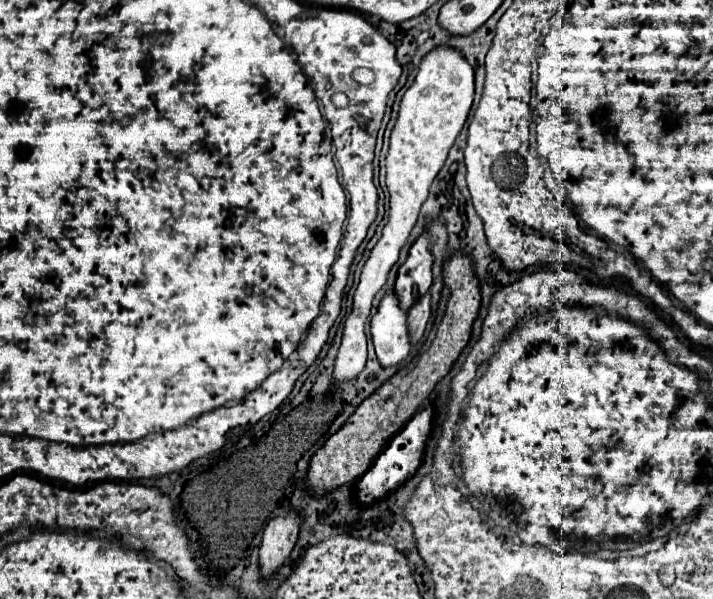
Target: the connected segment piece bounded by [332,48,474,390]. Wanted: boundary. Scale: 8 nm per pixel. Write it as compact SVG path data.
M454 48L432 50L422 60L414 84L402 96L398 120L392 128L390 148L386 154L386 186L390 192L390 216L382 230L380 240L372 248L370 258L366 260L360 274L360 284L354 292L352 312L348 314L342 332L342 344L332 378L332 390L340 388L346 380L356 378L364 370L366 364L364 326L372 308L372 300L376 292L384 286L392 264L398 260L400 248L406 244L410 230L416 224L418 212L424 200L428 198L430 184L436 178L438 170L444 166L448 150L452 148L456 136L460 134L468 118L472 96L474 96L474 70Z

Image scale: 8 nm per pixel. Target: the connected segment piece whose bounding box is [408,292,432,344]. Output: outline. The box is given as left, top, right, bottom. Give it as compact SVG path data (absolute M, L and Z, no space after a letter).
M426 292L426 294L410 308L408 322L410 322L410 338L412 338L412 344L416 344L416 342L422 338L430 314L432 314L432 308L430 308L430 294Z

